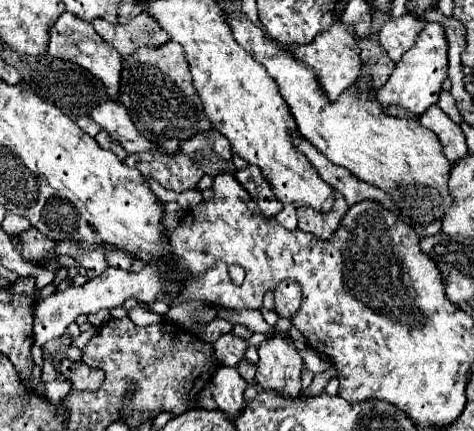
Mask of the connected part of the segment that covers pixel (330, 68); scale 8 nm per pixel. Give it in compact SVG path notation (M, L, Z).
M335 22L329 30L321 32L321 36L315 36L315 40L311 44L305 46L287 46L295 56L299 56L299 60L303 60L307 66L311 66L323 86L323 90L327 92L327 96L331 100L337 100L339 94L355 82L355 78L361 72L361 60L359 60L359 48L357 48L357 36L353 36L351 32L347 32L347 28L341 22Z

